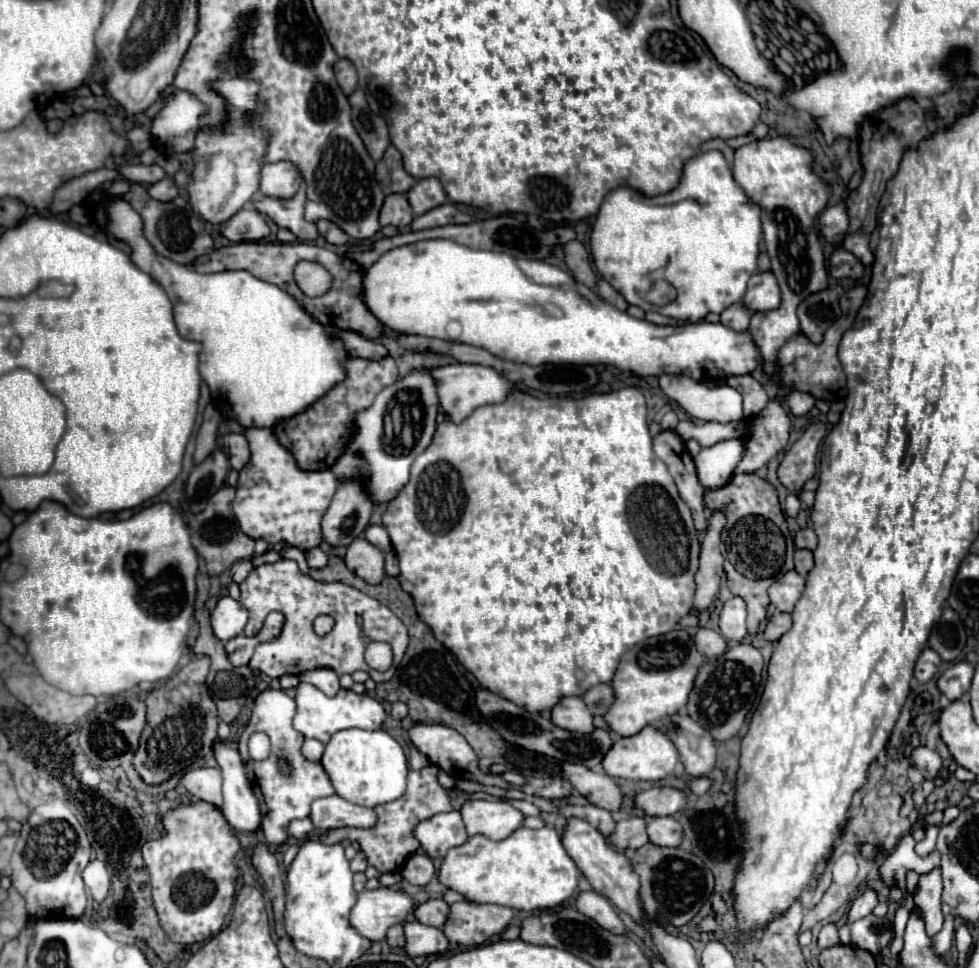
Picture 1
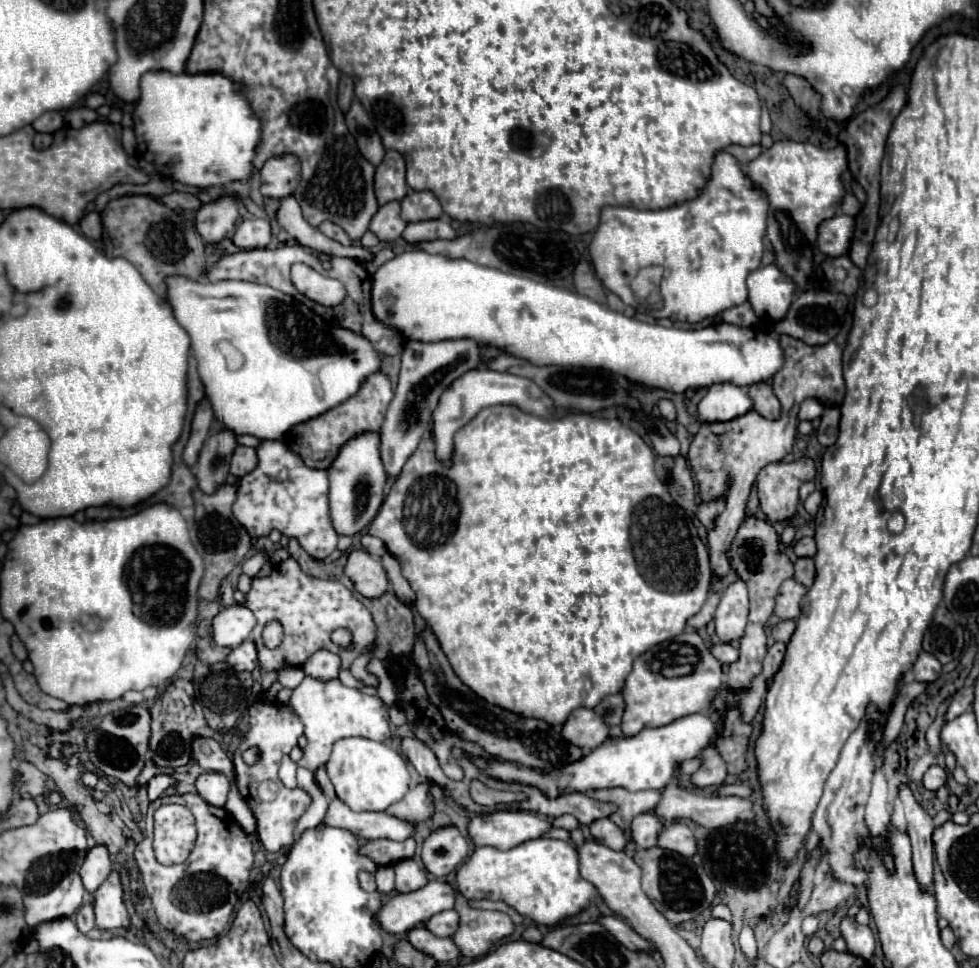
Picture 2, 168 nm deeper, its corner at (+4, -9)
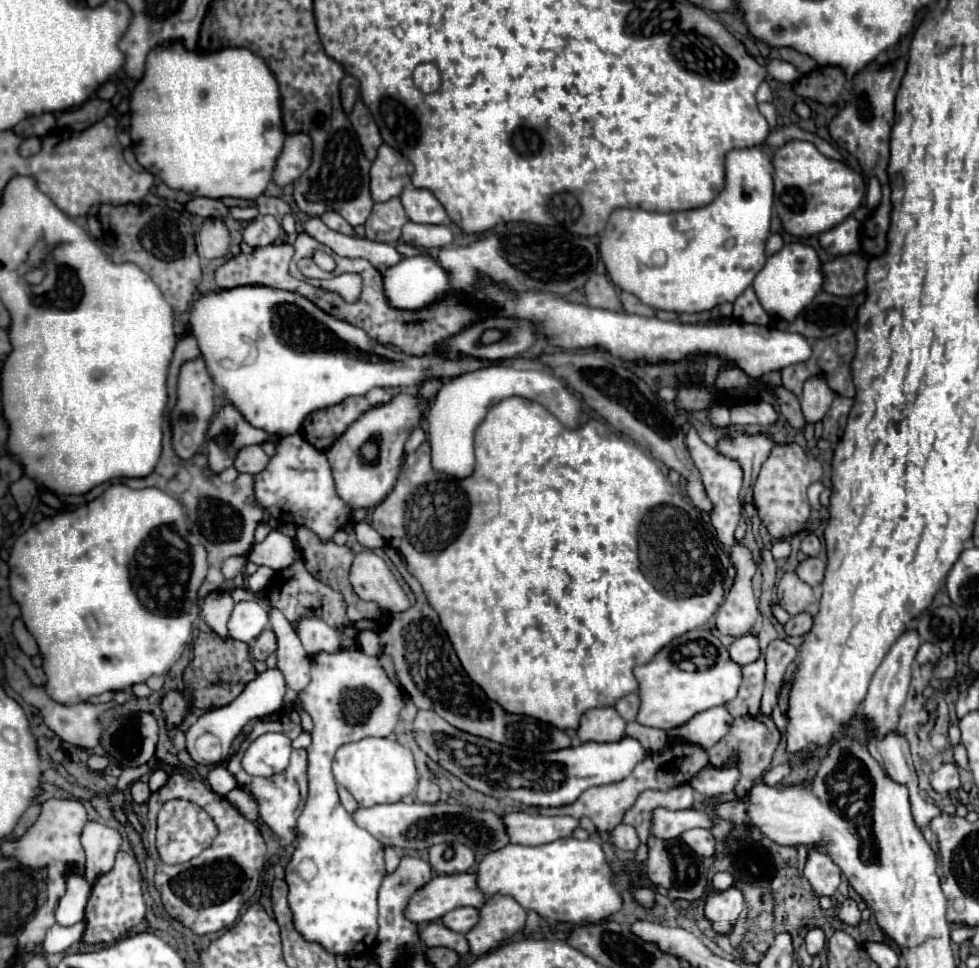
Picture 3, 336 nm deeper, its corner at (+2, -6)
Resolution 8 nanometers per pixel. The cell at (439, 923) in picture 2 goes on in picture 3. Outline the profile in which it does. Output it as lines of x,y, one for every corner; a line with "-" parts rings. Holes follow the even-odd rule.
455,908
451,912
447,912
441,922
455,930
455,932
469,932
477,922
479,922
479,910
477,908

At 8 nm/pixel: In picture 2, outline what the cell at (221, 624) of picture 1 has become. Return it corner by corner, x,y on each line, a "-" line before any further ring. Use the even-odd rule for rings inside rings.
231,605
225,607
215,619
213,619
213,639
221,647
237,647
243,643
251,629
255,627
253,613
243,605

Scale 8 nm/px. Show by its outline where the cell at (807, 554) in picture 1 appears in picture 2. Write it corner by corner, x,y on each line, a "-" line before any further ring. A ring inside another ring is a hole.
809,557
797,559
795,561
795,575
793,575
793,579
799,581
801,585
805,585
805,587
811,587
813,581
815,581
815,565
813,565
813,559
809,559

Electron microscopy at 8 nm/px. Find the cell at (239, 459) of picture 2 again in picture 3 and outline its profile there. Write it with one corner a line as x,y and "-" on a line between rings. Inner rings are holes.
245,446
241,448
241,452
237,452
235,468
237,472
257,474
267,466
267,462
269,462
269,456
263,452
261,446

